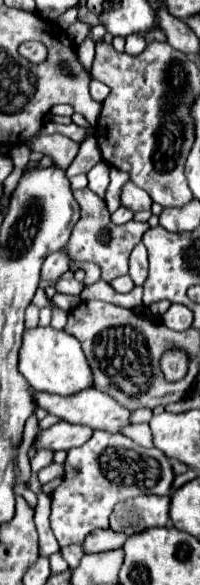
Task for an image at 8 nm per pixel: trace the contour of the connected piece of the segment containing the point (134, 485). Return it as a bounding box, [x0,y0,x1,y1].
[50,430,174,546]

